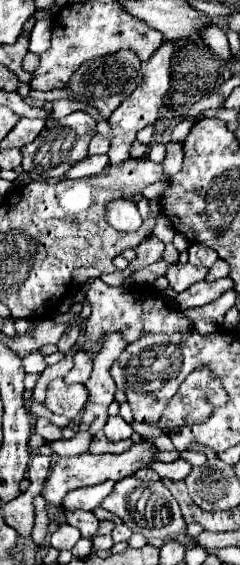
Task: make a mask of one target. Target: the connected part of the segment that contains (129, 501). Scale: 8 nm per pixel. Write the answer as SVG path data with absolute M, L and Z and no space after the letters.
M130 476L126 480L120 480L114 484L114 490L102 500L100 504L104 510L116 514L132 532L140 532L142 536L172 536L172 534L182 534L190 539L190 545L198 546L195 538L186 532L186 522L182 518L180 506L170 494L170 490L160 484L160 482L144 482L136 476Z

